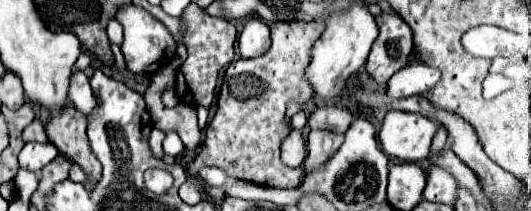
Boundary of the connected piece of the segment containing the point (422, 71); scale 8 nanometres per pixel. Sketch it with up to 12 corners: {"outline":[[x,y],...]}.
{"outline":[[413,61],[387,83],[395,99],[431,91],[439,69]]}

